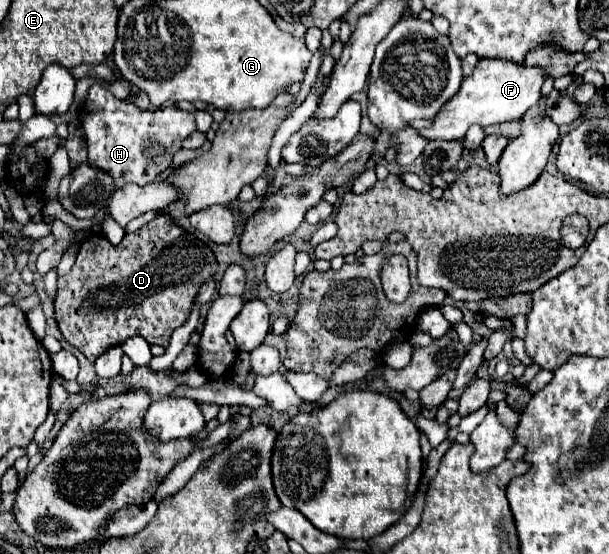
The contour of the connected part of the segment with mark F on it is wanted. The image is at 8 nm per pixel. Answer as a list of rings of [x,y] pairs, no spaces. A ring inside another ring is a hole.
[[[479,60],[473,74],[463,78],[459,92],[445,102],[445,106],[441,106],[431,122],[431,128],[419,130],[419,134],[427,140],[461,140],[471,124],[487,128],[491,124],[517,120],[525,114],[525,110],[539,102],[543,82],[545,76],[541,68],[517,66],[505,60]]]

